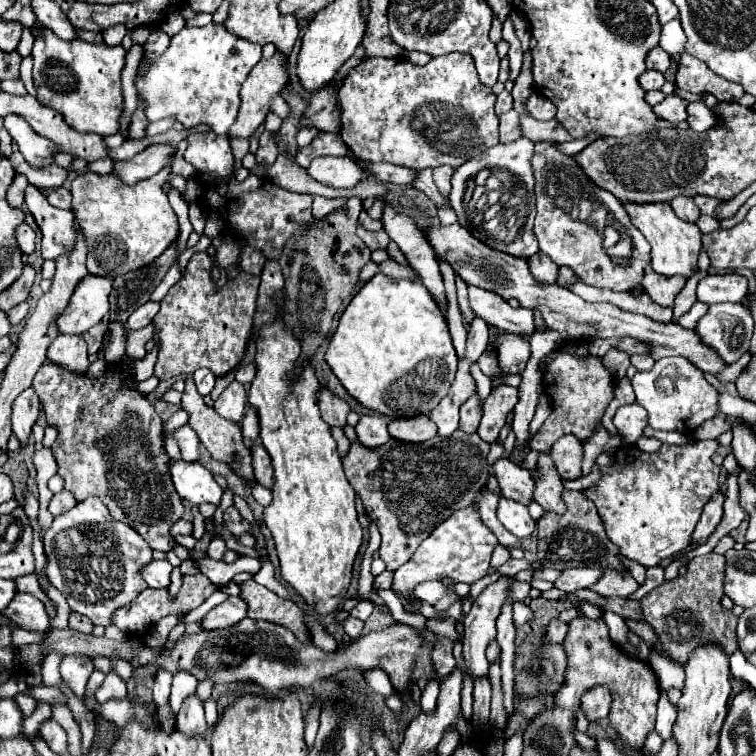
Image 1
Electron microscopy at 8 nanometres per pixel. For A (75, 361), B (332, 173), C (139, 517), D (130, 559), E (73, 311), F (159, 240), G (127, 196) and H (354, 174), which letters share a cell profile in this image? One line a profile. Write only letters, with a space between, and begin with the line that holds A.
A
B H
C
D
E
F G

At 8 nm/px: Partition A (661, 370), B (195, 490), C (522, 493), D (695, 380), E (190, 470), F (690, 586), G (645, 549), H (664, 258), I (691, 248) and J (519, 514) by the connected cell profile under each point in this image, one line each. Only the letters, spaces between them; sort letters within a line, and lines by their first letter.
A D
B E
C
F
G
H I
J

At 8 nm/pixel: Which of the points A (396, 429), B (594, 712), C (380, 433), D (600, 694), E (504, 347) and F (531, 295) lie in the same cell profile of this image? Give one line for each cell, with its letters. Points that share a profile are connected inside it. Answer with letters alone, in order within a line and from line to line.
A
B D
C
E
F

